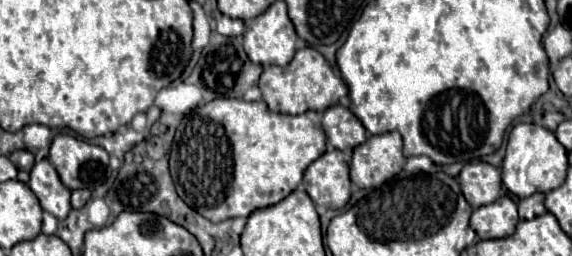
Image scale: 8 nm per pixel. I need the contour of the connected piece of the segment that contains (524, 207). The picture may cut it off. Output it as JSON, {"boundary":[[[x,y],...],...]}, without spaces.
{"boundary":[[[533,194],[529,198],[523,198],[519,200],[519,218],[521,220],[531,220],[535,216],[541,216],[545,214],[545,206],[543,206],[543,200],[545,196],[543,194]]]}

